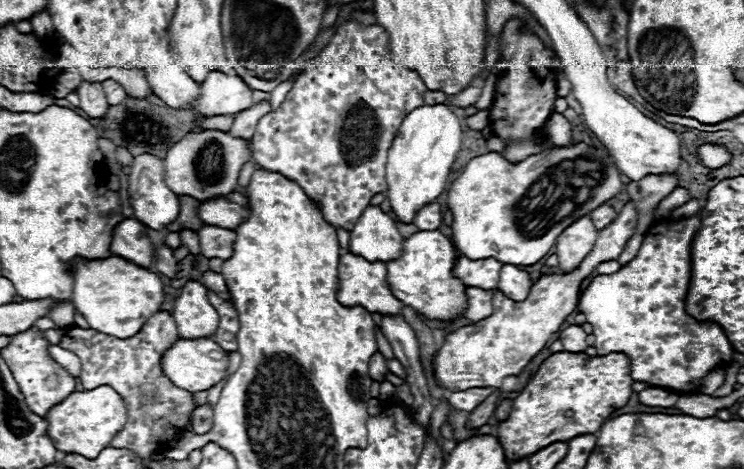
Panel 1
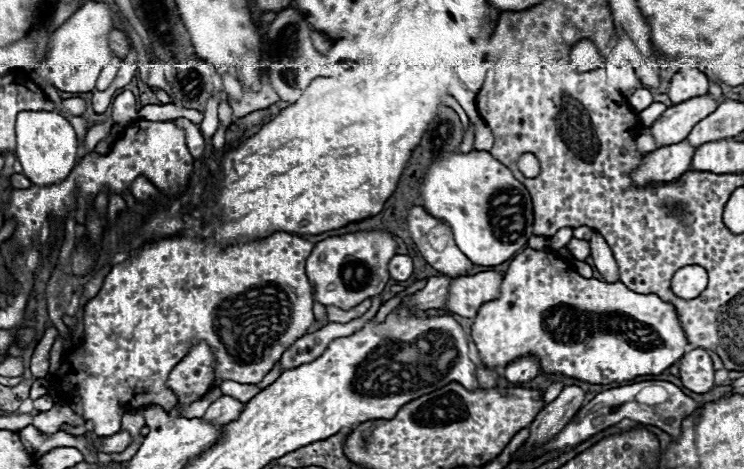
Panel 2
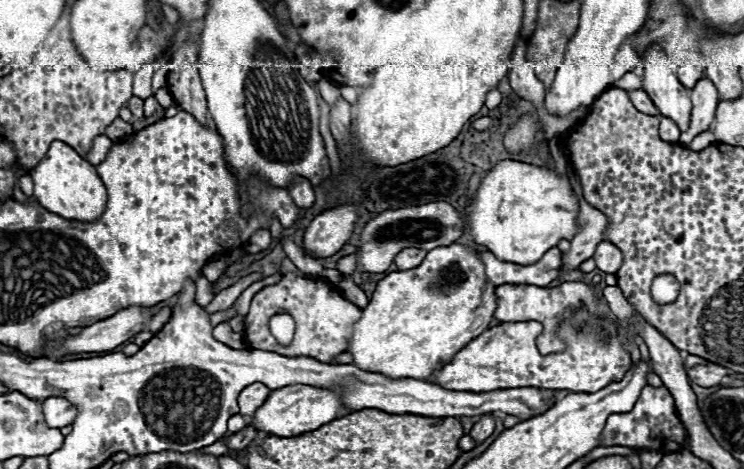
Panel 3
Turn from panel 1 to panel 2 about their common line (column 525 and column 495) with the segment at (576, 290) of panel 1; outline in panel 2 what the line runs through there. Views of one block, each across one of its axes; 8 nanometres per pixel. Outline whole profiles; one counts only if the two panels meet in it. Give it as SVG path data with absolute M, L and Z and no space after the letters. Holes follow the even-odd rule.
M532 248L512 260L504 274L500 298L480 306L472 324L472 340L486 368L506 368L518 358L534 356L542 374L570 376L588 384L620 384L636 376L660 374L684 356L684 346L688 344L676 310L656 294L636 294L622 282L582 278L574 270L556 268L554 254Z

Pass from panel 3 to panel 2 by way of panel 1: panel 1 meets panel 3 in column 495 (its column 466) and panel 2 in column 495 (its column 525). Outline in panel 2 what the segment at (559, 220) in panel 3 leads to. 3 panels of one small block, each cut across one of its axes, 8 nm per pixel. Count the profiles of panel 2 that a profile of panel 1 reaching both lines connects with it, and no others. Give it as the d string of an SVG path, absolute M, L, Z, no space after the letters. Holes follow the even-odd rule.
M454 152L444 160L432 162L420 186L420 194L428 214L450 224L458 248L478 266L506 262L524 250L532 236L534 214L530 194L490 152Z

